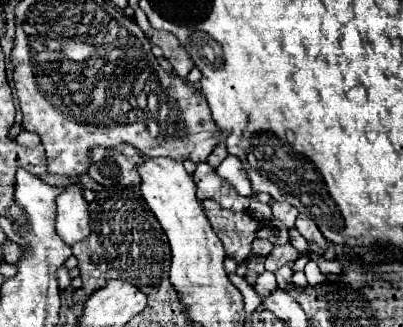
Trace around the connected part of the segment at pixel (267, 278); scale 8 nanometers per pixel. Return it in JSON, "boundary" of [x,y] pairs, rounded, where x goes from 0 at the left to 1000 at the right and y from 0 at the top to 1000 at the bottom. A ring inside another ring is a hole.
{"boundary":[[[658,826],[653,838],[643,838],[643,856],[633,869],[633,887],[638,887],[643,905],[658,905],[658,899],[677,893],[682,881],[687,881],[687,862],[682,862],[682,838],[677,832]]]}

